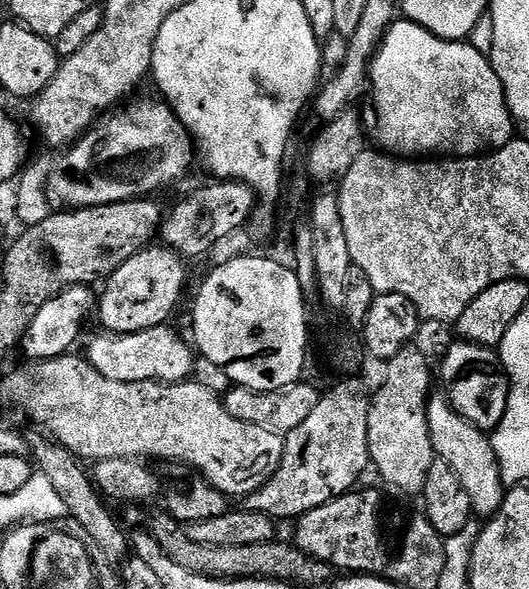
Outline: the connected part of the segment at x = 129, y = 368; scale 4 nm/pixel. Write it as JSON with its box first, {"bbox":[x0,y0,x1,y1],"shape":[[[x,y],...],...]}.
{"bbox":[83,324,194,383],"shape":[[[163,324],[138,333],[97,331],[83,353],[91,367],[99,371],[99,375],[115,379],[119,383],[136,381],[176,383],[190,380],[194,376],[194,350],[188,340],[185,342],[175,330],[169,328],[168,324]]]}

